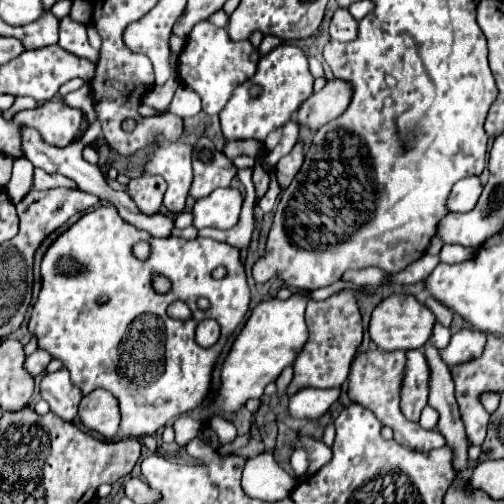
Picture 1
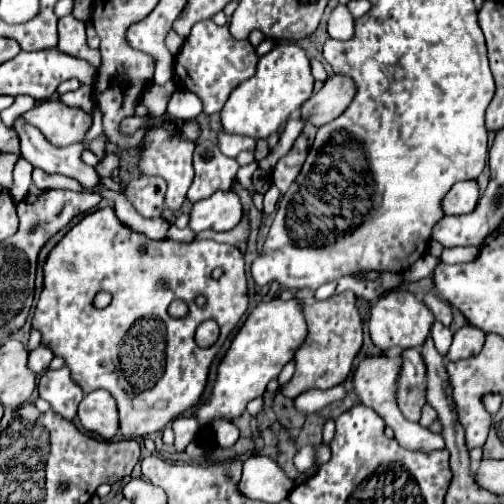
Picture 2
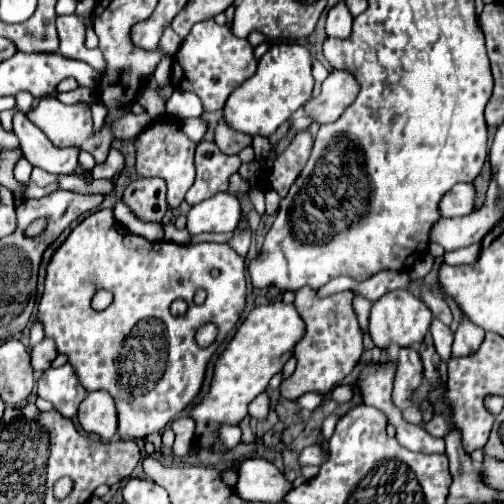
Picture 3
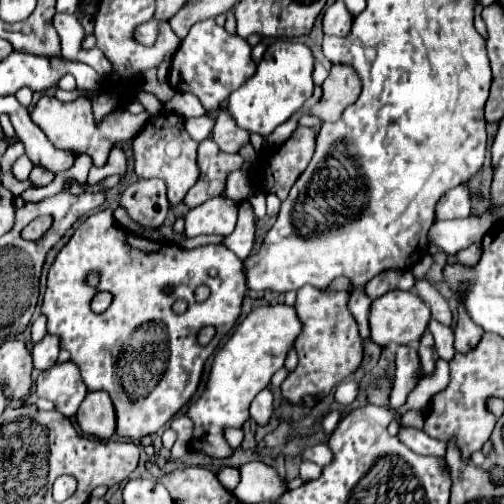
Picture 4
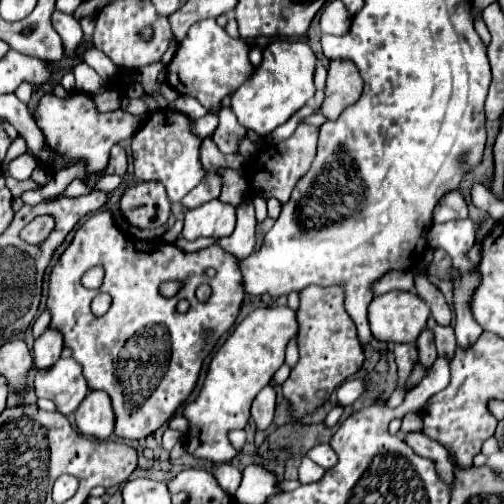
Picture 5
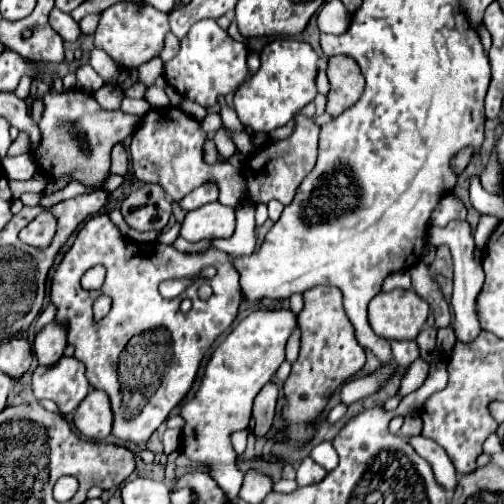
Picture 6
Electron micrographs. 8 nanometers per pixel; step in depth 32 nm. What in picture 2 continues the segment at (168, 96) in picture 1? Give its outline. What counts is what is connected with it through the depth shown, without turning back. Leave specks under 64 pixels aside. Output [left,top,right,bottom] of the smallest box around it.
[140,82,176,118]

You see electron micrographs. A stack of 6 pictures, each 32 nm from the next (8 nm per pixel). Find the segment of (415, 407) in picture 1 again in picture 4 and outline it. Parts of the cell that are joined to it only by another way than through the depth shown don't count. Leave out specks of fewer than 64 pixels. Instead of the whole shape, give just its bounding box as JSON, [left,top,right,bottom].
[390,344,424,428]

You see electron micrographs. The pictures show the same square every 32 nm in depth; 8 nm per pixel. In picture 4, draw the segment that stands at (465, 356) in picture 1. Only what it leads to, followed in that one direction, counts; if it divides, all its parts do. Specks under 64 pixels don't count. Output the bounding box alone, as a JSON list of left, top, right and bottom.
[454,294,484,352]

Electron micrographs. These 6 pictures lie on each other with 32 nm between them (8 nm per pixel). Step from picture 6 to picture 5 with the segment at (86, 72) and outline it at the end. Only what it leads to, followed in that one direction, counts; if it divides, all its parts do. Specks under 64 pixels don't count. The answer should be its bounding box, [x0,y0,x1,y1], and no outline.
[72,62,104,94]

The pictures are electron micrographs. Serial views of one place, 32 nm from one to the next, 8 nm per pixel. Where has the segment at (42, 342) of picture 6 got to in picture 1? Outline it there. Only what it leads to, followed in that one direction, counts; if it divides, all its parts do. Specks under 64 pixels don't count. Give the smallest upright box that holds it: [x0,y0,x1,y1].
[24,348,52,376]

